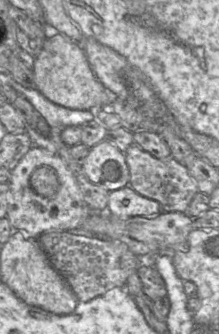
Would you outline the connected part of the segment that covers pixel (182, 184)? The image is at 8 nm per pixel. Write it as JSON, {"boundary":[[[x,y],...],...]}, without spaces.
{"boundary":[[[133,143],[125,151],[130,172],[130,187],[138,194],[157,201],[163,212],[186,212],[196,193],[199,192],[195,180],[187,168],[174,158],[157,159]]]}

